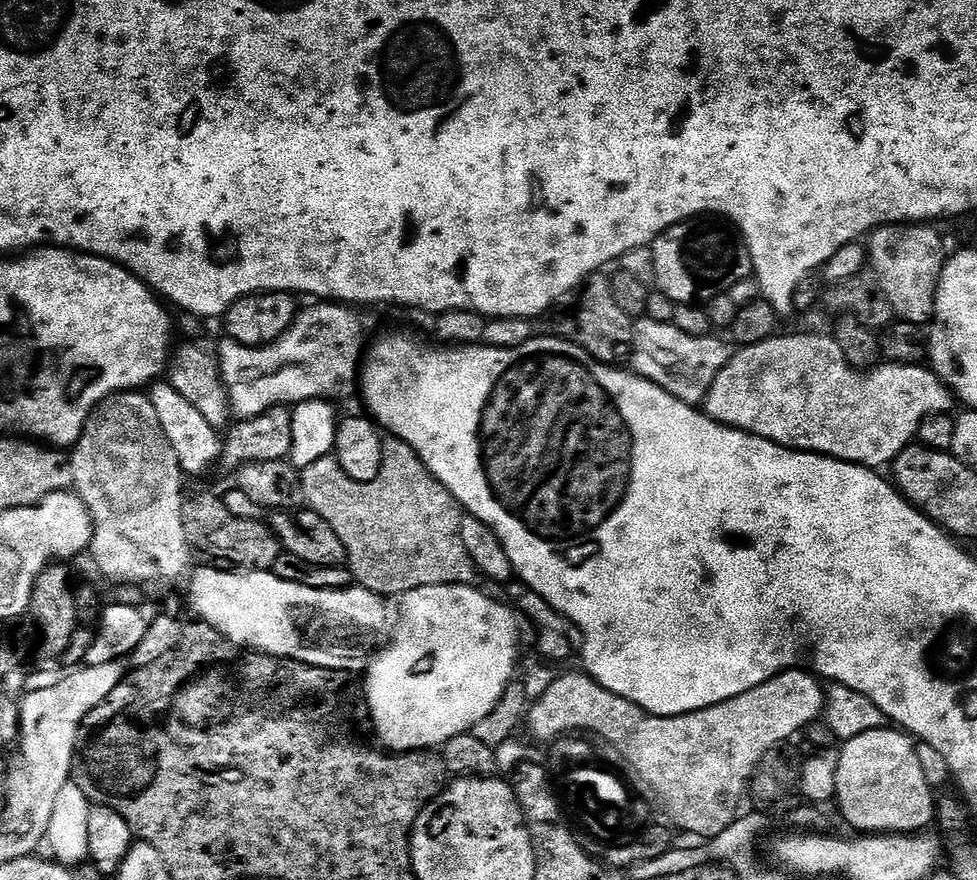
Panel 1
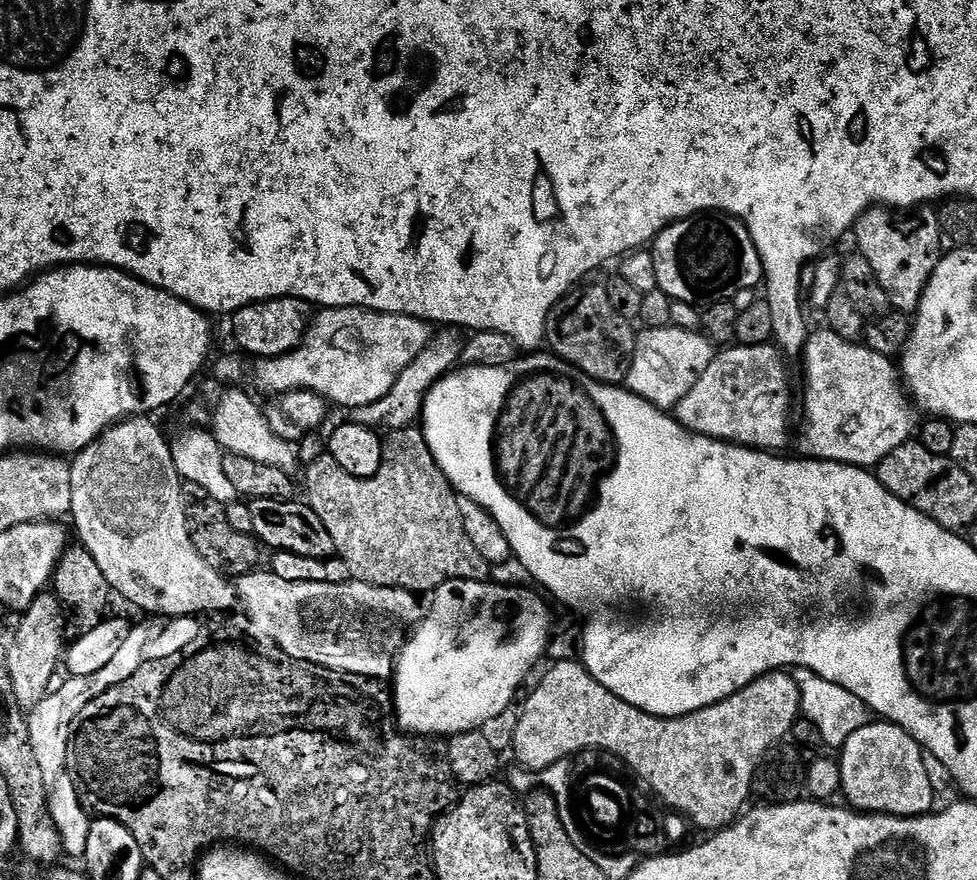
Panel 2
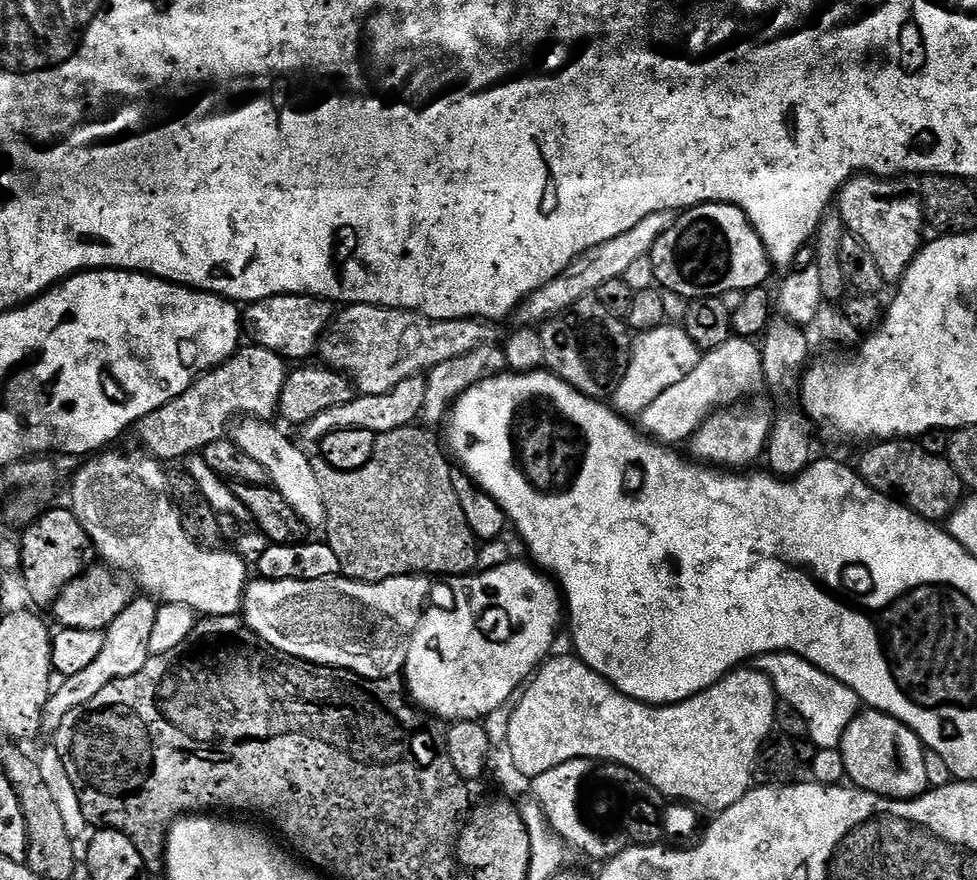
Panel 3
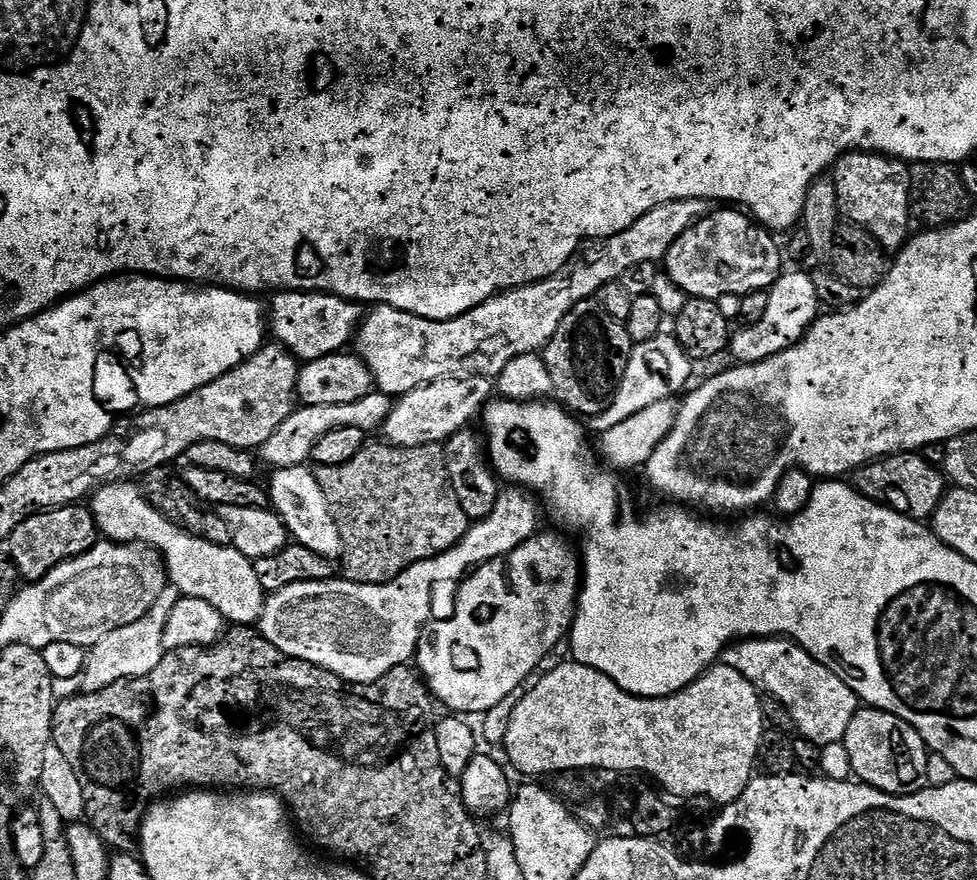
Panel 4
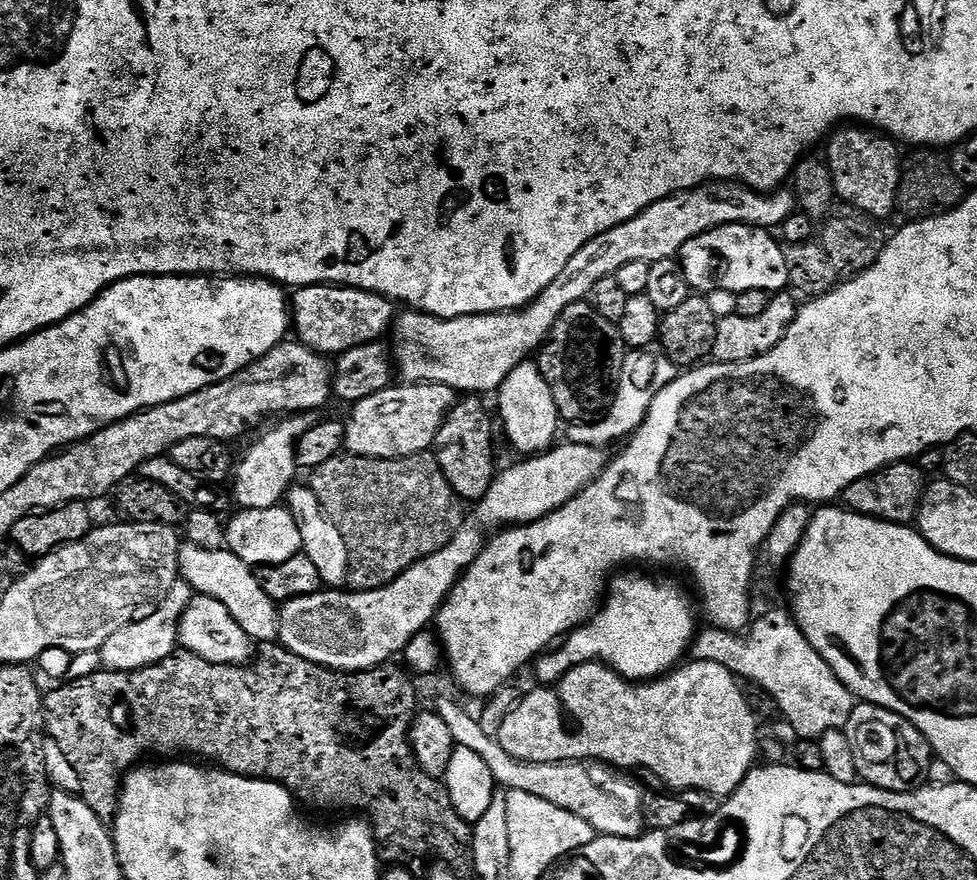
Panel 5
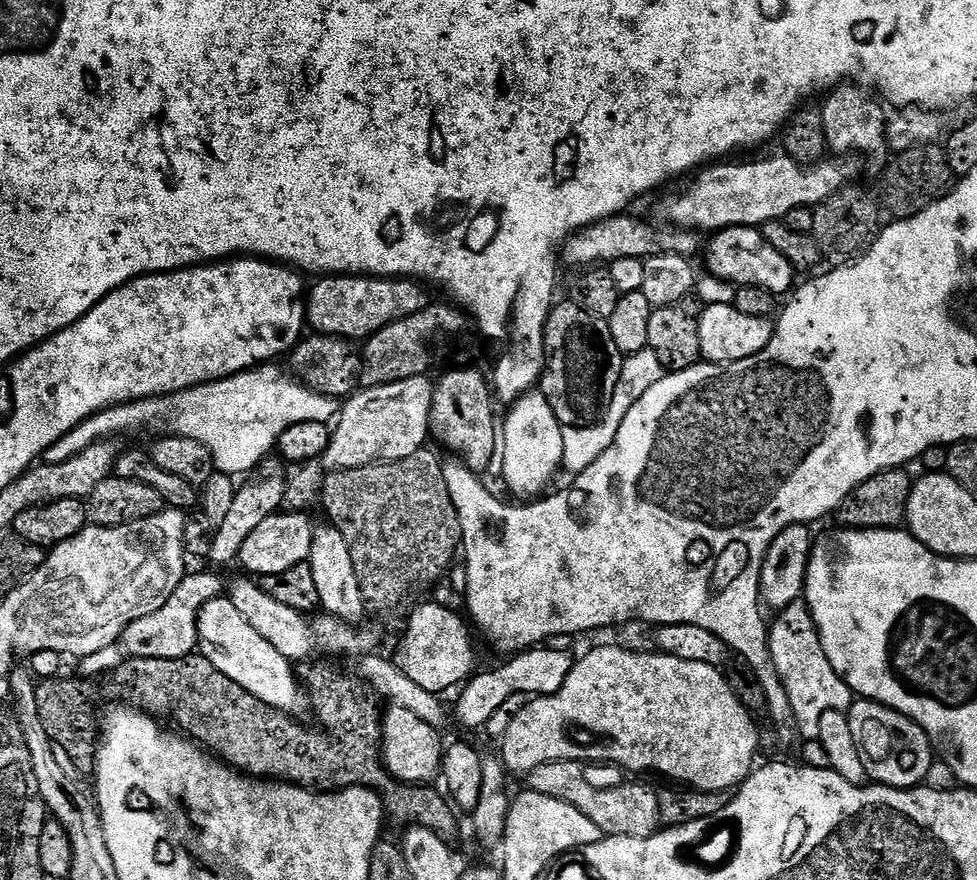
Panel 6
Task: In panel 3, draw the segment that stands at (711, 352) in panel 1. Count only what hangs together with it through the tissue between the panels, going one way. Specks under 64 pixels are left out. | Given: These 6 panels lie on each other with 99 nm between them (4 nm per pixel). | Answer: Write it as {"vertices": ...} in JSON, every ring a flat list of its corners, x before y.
{"vertices":[[665,326,639,333,632,346,628,369,614,397,616,411,625,418,639,417,646,406,654,402,654,398,658,398,664,390,670,390,670,386,678,386,682,378,690,375,698,366,701,355,700,349,684,333,683,327]]}

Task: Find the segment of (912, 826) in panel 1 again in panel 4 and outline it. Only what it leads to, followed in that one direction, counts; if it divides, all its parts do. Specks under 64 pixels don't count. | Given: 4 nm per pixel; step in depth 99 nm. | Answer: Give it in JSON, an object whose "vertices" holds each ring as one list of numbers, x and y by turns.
{"vertices":[[861,707,860,711,854,714,854,718,850,722,850,730,846,730,842,742,846,746,846,754,850,754,850,766,859,783,868,784,879,792,888,792,891,796,909,796,915,792,921,792,926,787,928,748,918,734,918,730,914,730,914,726,902,722,902,718,877,708]]}

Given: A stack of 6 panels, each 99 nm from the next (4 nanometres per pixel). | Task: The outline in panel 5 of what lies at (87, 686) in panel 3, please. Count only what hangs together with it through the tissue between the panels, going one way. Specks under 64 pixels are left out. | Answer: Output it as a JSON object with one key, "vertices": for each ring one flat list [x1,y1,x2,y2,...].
{"vertices":[[178,578,174,586,170,586,170,594,162,598,162,606,158,606,150,618,142,618,142,622,134,622,118,630,118,634,114,634,101,646,99,653,103,667,110,672,136,672,139,668,162,662,177,651,180,619,182,614,186,614,186,606,190,606,193,595,192,587,183,578]]}

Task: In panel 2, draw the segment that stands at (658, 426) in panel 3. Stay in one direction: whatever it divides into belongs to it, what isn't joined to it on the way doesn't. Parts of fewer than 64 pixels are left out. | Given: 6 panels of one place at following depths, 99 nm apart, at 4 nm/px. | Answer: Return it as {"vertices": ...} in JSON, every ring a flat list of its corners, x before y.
{"vertices":[[771,343,725,347,713,355,702,378,676,405,674,415,683,428,699,436,743,444,745,448,784,450,788,444,788,411,792,408,784,363,780,349]]}

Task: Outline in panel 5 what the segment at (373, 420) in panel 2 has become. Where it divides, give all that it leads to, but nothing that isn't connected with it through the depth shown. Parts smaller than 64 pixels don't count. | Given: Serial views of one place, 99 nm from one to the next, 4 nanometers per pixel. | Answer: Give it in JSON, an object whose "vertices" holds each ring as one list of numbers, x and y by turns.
{"vertices":[[315,412,289,415,277,423,281,423,277,428,272,428,265,436,258,437,241,460,239,457,234,468,234,479,231,481,232,492,230,491,237,509,266,510,277,507,287,497,288,490,293,487,295,481,292,479,295,478,296,472,298,473,296,443,300,441,302,434,306,434,306,430,316,425,317,419]]}

